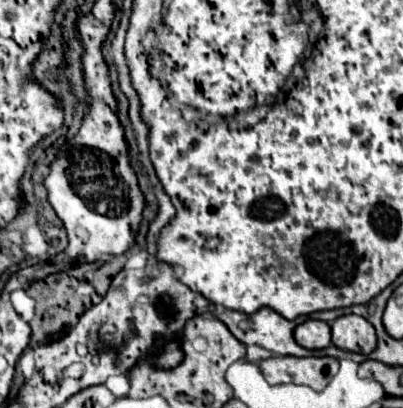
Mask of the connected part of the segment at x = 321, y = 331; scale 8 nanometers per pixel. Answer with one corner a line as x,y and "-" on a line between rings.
306,319
304,323
296,325
294,339
306,349
324,349
330,341
330,325
318,319

